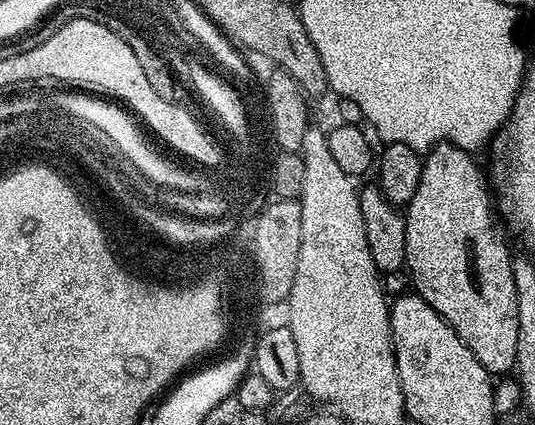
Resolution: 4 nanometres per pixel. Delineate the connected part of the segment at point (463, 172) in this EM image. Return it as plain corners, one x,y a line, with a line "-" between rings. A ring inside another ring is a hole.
443,141
440,145
435,145
433,149
429,149
423,158
418,189
414,193
414,197
407,203
406,212
404,213
404,222
406,223
404,269
410,278
411,288
416,296
421,297
426,303
430,303
430,307
434,307
434,311
438,311
438,315
442,315
442,319
446,319
446,323
450,323
450,327
454,327
458,339
462,339
462,343
466,343
466,347
470,347
474,359
478,359
478,363
482,363
482,367
489,375
497,375
496,373
511,374
515,370
516,356
518,355
518,295
516,294
514,275
512,274
514,257
513,254
508,254
508,245
504,242
503,235
495,229
496,221
498,225
498,217
494,212
494,197
490,192
485,170
483,173
476,166
476,161
472,157
475,156
469,150
460,149
459,146
453,145
450,141

